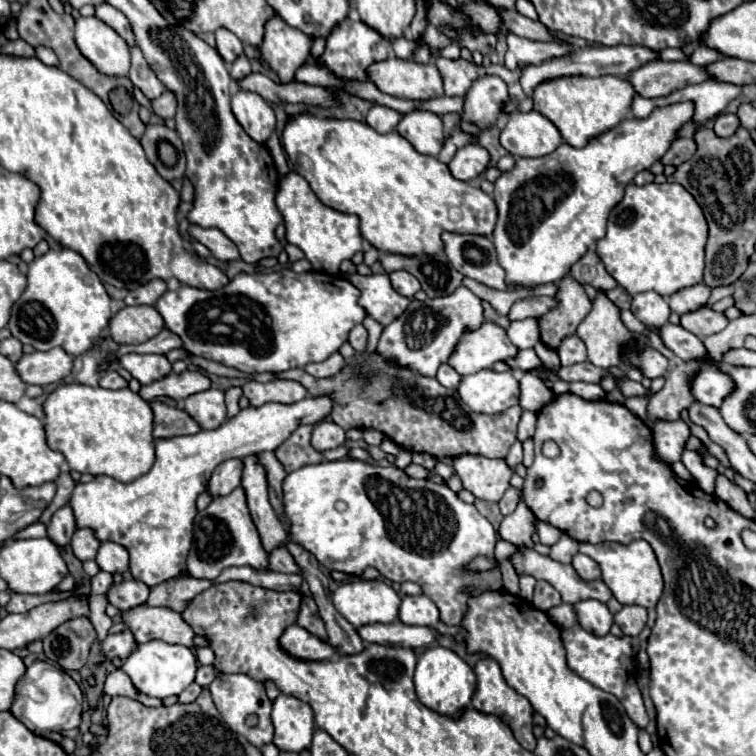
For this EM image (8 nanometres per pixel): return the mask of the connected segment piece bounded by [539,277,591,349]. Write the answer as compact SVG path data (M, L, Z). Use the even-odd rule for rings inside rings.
M571 277L559 281L557 299L557 309L549 311L545 317L539 317L541 341L549 349L557 349L557 345L561 345L565 337L573 335L577 325L585 319L585 315L591 309L591 301L585 295L583 287Z

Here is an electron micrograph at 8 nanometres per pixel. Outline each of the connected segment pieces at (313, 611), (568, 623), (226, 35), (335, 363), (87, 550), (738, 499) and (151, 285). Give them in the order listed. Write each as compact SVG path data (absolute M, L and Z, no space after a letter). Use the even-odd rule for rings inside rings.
M303 597L297 623L299 623L301 627L305 627L307 631L311 631L313 635L317 635L317 637L321 637L321 639L327 639L325 623L323 623L321 617L319 617L319 611L317 611L317 605L315 605L313 597Z
M557 605L557 607L551 607L547 611L549 619L559 627L559 629L567 629L567 627L573 627L577 623L577 617L575 617L575 611L571 605Z
M217 29L215 37L217 37L217 51L229 67L243 53L243 43L235 33L229 33L229 29Z
M333 353L329 359L325 359L321 363L309 363L305 367L305 371L317 379L323 379L323 377L333 377L335 373L339 373L341 365L345 365L345 359L339 353Z
M77 529L73 535L73 541L71 541L71 549L81 561L95 559L99 545L101 545L101 541L95 537L93 529Z
M721 473L715 477L715 495L721 497L731 509L735 509L737 513L741 513L743 517L751 519L755 515L755 509L749 503L747 493L739 485L735 485L733 481L729 481L725 475L721 475Z
M153 279L153 281L147 281L145 285L133 289L127 293L125 297L125 303L127 305L155 305L157 299L167 291L167 285L165 281L161 279Z

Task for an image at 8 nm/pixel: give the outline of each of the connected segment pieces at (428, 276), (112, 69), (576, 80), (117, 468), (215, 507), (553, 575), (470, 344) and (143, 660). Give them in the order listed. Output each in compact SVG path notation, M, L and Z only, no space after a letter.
M381 253L379 263L387 273L403 269L415 275L429 297L453 293L461 285L461 279L463 279L463 275L449 263L445 253L421 255L421 257Z
M95 15L75 21L75 43L101 73L121 77L129 73L129 45Z
M617 75L555 77L535 87L533 109L545 115L559 129L565 143L573 147L585 147L593 137L599 137L601 133L617 125L621 119L629 117L633 95L633 85L629 85L629 81Z
M63 383L55 391L51 391L43 403L45 413L45 439L47 445L55 451L61 451L73 471L91 473L91 475L109 475L117 481L129 483L137 477L145 475L155 463L155 449L153 449L153 411L149 403L133 393L131 389L103 389L91 387L81 383Z
M243 487L233 489L229 495L213 497L213 501L197 513L193 523L193 545L187 559L187 573L191 577L215 579L225 567L251 565L255 569L267 569L267 553L261 547L259 533L251 521Z
M527 549L525 553L515 553L511 557L517 573L529 573L535 579L543 579L551 583L565 603L577 603L581 599L597 599L601 603L607 603L613 595L609 587L597 579L597 581L583 581L571 565L563 565L553 561L551 557L539 555L535 549Z
M485 321L481 329L461 337L457 351L449 359L449 365L459 375L471 375L481 369L491 369L497 361L517 357L517 351L519 349L509 341L503 327Z
M147 641L143 645L139 645L123 663L121 667L129 679L133 681L133 685L149 695L149 697L171 697L171 695L179 695L183 689L187 689L193 679L195 679L195 671L197 671L197 659L193 655L193 651L189 647L183 645L169 645L165 641Z

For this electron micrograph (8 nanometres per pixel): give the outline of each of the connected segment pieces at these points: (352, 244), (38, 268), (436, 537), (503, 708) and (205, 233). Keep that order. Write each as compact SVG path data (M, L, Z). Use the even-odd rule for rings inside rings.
M291 171L281 179L277 191L277 207L285 219L287 241L305 253L315 271L337 275L341 261L351 259L357 251L361 251L363 237L359 233L359 217L323 205L299 173Z
M49 251L29 263L27 287L11 309L7 323L11 335L35 351L49 351L61 347L71 357L87 353L101 337L113 315L111 297L107 295L99 277L87 267L85 259L71 251Z
M339 459L305 465L297 471L287 473L281 489L283 515L279 519L289 531L291 541L297 541L297 545L307 549L327 569L359 577L367 567L375 567L383 577L391 581L417 583L423 593L435 601L445 625L459 625L463 621L469 597L503 589L499 567L487 571L469 569L469 563L473 559L493 557L497 543L493 525L483 515L479 515L473 505L463 503L457 493L445 485L433 483L429 479L413 479L397 467L377 467L357 459Z
M491 657L479 659L477 665L473 667L473 671L477 675L477 689L475 689L473 697L471 697L471 707L481 711L481 713L491 713L491 715L497 715L499 719L503 719L511 727L515 739L527 751L533 751L535 745L537 745L537 739L533 737L533 731L531 731L533 729L533 707L531 707L531 703L523 695L519 695L513 687L509 687L505 683L501 667L499 667L499 663L495 659L491 659Z
M189 225L189 237L203 243L213 253L213 257L221 261L239 259L237 247L219 229L203 229L199 225Z

